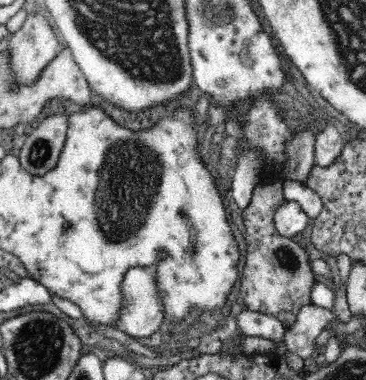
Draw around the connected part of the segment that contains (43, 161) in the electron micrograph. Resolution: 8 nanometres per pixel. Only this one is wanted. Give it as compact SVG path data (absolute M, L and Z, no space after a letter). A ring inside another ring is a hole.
M57 113L53 116L42 120L41 124L35 131L28 131L25 133L25 141L23 146L20 146L20 153L18 156L20 165L29 174L33 176L43 176L48 173L49 169L54 169L60 157L60 151L66 139L68 118Z

